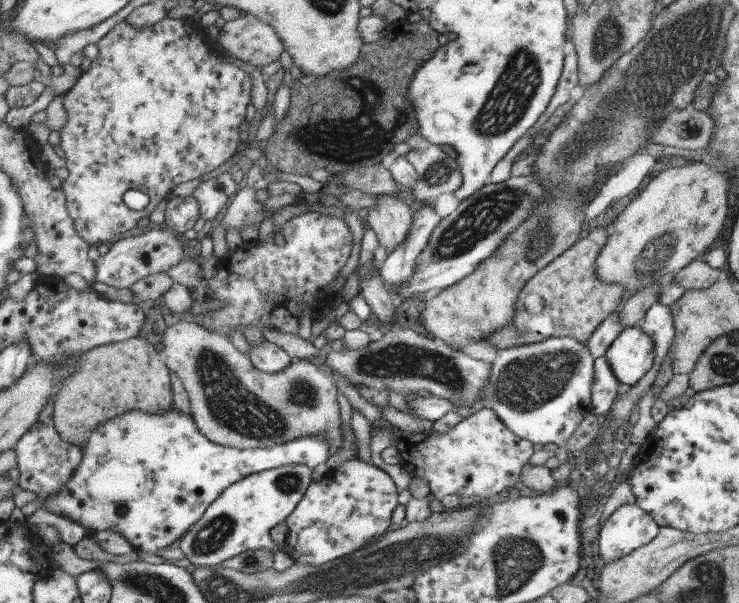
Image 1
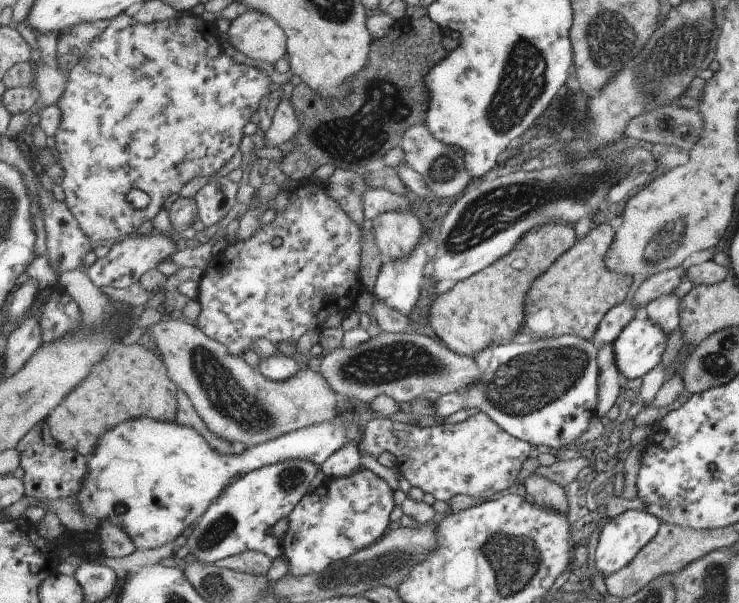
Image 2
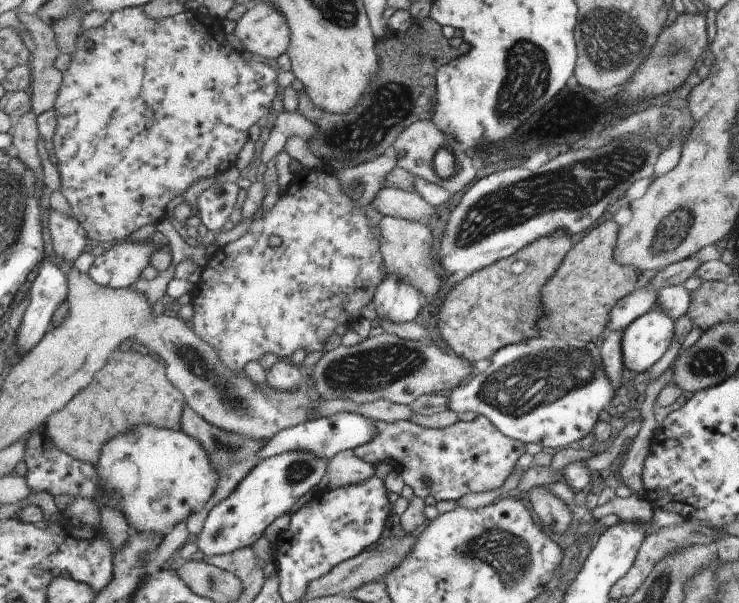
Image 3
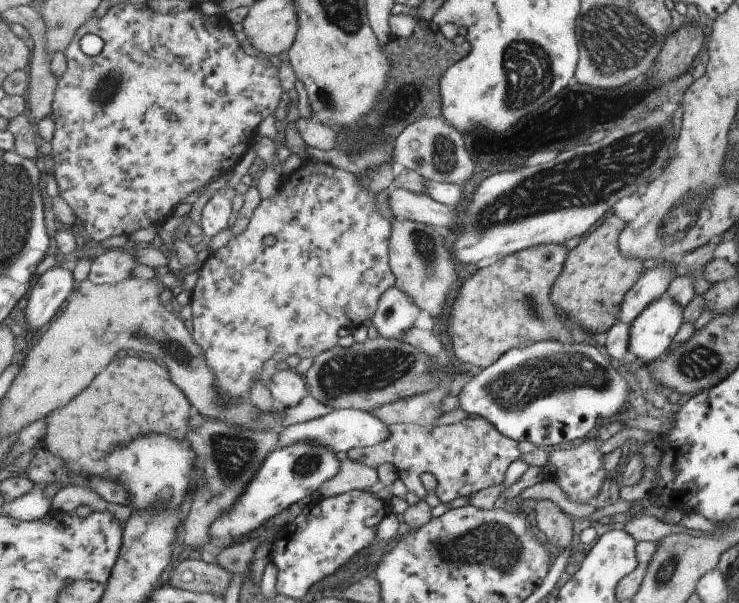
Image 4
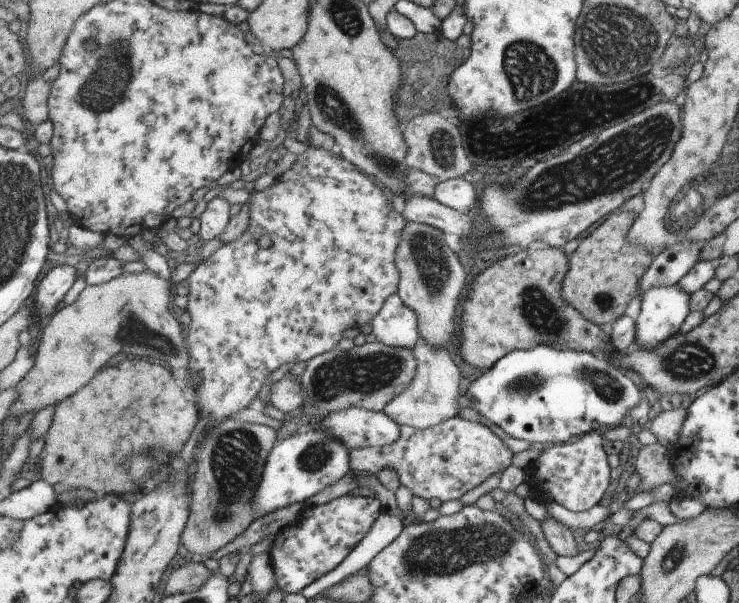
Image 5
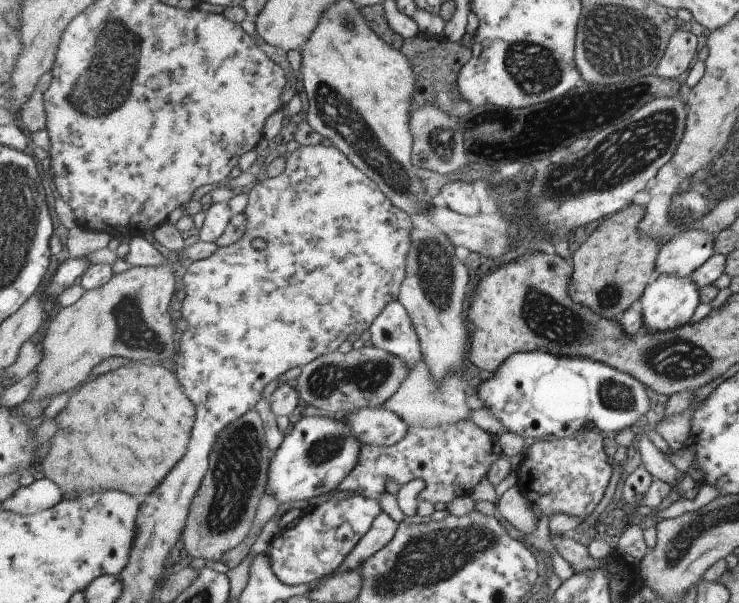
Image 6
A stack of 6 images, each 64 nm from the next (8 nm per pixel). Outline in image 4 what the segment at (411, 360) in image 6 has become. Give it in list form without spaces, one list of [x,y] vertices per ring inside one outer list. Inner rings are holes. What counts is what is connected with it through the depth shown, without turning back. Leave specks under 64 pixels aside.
[[[395,286],[382,297],[373,326],[381,337],[403,340],[415,327],[419,312],[415,302]]]

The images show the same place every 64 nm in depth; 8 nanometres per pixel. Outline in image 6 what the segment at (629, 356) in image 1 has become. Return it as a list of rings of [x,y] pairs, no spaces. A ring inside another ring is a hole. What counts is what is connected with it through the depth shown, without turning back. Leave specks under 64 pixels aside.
[[[659,275],[642,298],[647,329],[665,331],[689,322],[699,304],[699,290],[688,277]]]

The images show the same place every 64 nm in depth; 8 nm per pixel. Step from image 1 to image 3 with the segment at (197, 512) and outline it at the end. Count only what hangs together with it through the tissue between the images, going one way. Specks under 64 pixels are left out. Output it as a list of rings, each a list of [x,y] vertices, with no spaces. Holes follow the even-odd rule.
[[[341,412],[329,417],[319,417],[305,423],[280,431],[270,442],[260,450],[260,462],[292,451],[310,451],[317,457],[331,460],[341,452],[355,450],[359,446],[371,443],[378,436],[378,428],[373,420],[355,414],[355,412]],[[140,425],[135,432],[127,432],[127,436],[109,442],[102,451],[97,468],[108,494],[96,497],[93,501],[96,504],[97,501],[104,503],[124,514],[131,530],[161,533],[163,536],[181,520],[188,520],[195,512],[201,511],[218,486],[218,473],[214,470],[214,465],[211,465],[210,457],[203,446],[183,430],[161,430],[151,426],[143,428]]]

